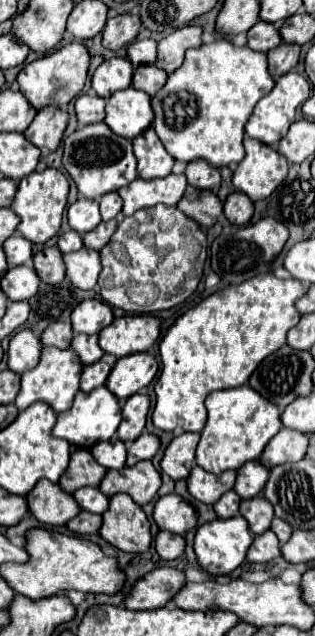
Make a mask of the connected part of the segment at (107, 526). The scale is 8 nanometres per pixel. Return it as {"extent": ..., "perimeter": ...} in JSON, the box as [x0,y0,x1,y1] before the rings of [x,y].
{"extent":[99,493,151,553],"perimeter":[[[125,493],[109,499],[109,509],[103,513],[99,535],[127,553],[145,553],[151,545],[149,519],[131,497],[125,497]]]}

